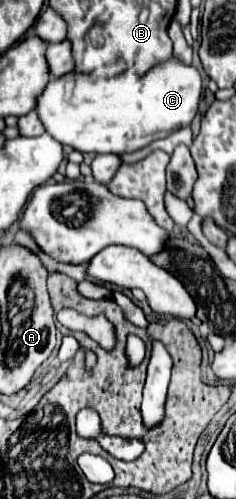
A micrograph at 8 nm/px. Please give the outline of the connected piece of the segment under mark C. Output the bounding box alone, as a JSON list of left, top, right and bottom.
[36,55,202,155]

